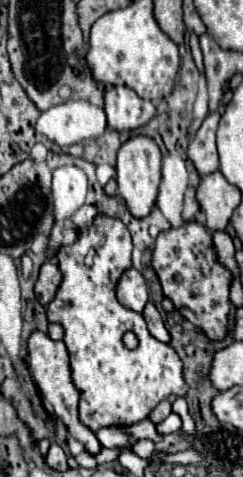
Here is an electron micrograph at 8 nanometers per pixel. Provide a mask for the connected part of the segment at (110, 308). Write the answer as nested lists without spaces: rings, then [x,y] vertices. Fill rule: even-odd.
[[[98,215],[90,229],[84,229],[76,243],[62,245],[58,251],[58,267],[62,271],[62,285],[54,297],[54,301],[46,307],[48,321],[60,323],[64,327],[64,343],[68,347],[70,355],[70,371],[72,371],[72,383],[80,391],[80,421],[90,427],[94,433],[102,427],[130,427],[134,423],[140,423],[148,419],[152,409],[168,399],[170,395],[186,397],[186,379],[182,377],[182,361],[178,361],[178,355],[174,349],[166,343],[160,343],[148,333],[146,321],[140,313],[134,313],[118,303],[114,297],[114,289],[118,285],[118,277],[132,267],[132,237],[126,225],[114,217]],[[88,249],[94,249],[92,267],[84,265],[84,257]],[[132,331],[138,337],[136,349],[126,349],[122,337],[124,333]]]

